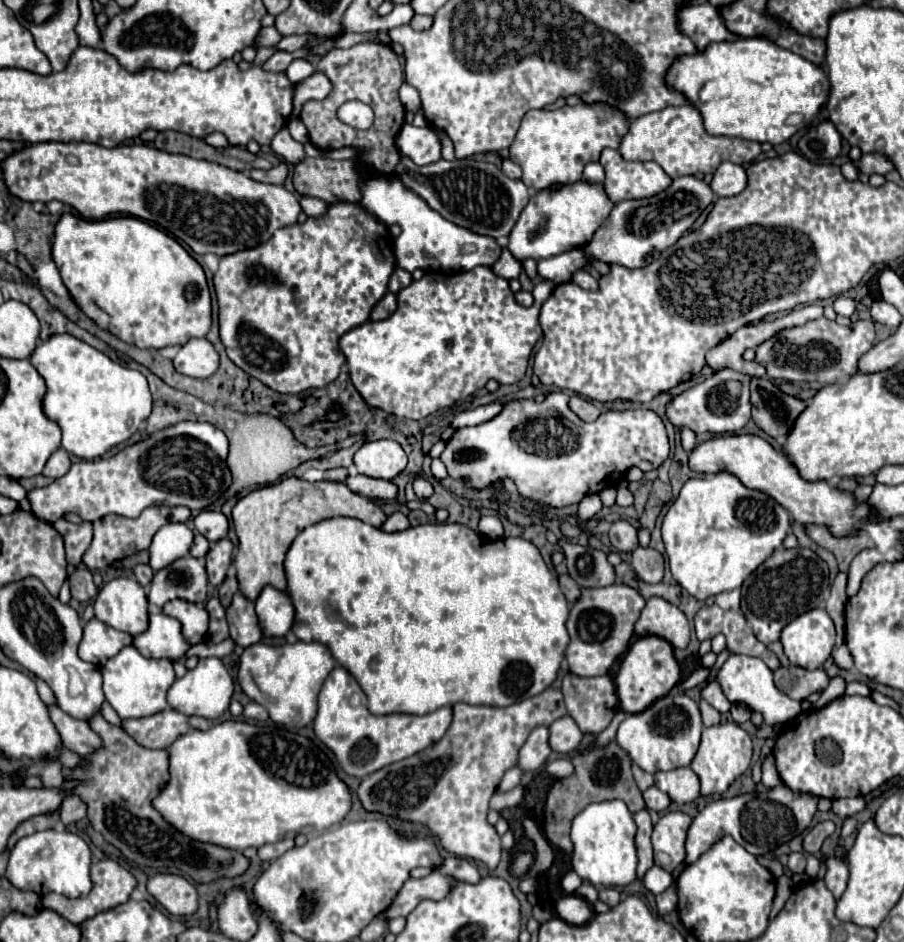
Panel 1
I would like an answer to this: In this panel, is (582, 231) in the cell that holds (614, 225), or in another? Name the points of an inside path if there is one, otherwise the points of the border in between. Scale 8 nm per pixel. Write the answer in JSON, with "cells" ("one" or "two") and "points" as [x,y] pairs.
{"cells":"two","points":[[538,261],[552,258],[557,256],[557,254],[573,250],[573,248],[584,248],[587,246],[593,239],[596,231],[609,217],[615,204]]}

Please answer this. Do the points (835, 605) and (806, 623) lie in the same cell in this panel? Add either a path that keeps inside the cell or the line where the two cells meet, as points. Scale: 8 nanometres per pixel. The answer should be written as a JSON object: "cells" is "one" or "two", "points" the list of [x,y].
{"cells":"two","points":[[823,607],[827,611],[827,614],[829,614],[829,616],[831,617],[831,620],[833,620],[836,629],[837,644]]}

